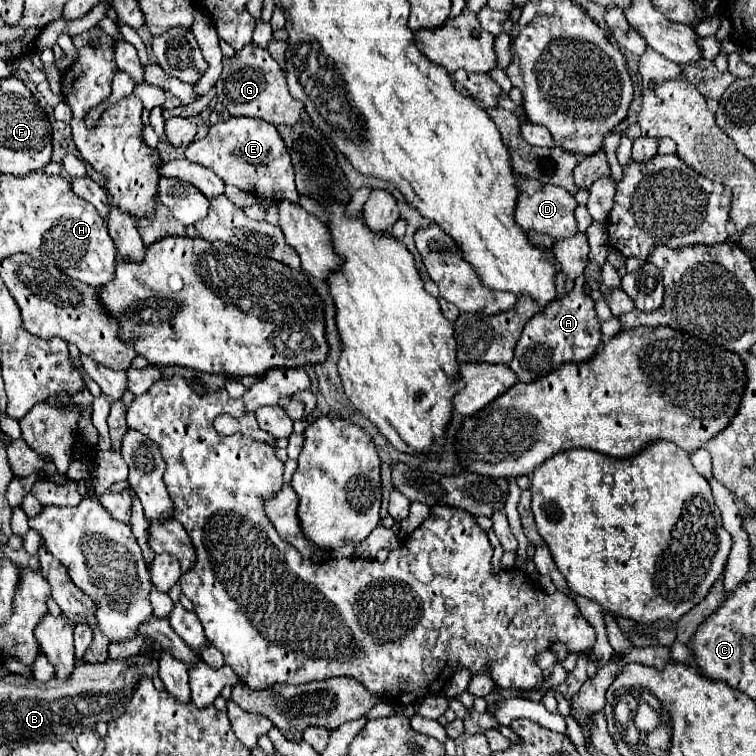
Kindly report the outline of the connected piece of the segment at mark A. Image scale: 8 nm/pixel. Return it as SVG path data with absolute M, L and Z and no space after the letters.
M579 276L575 280L575 288L569 294L549 304L543 312L535 314L527 322L521 340L515 348L515 358L509 364L509 368L517 374L517 378L521 382L533 382L547 376L549 372L557 370L567 362L581 364L591 360L601 344L599 318L593 306L595 302L591 300L591 296L585 294L585 276Z

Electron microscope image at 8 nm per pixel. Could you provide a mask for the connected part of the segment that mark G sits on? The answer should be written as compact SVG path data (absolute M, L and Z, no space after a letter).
M247 44L233 58L223 58L223 72L217 82L217 98L231 116L253 116L271 122L273 126L293 126L301 120L305 106L297 102L287 88L285 72L265 48Z

